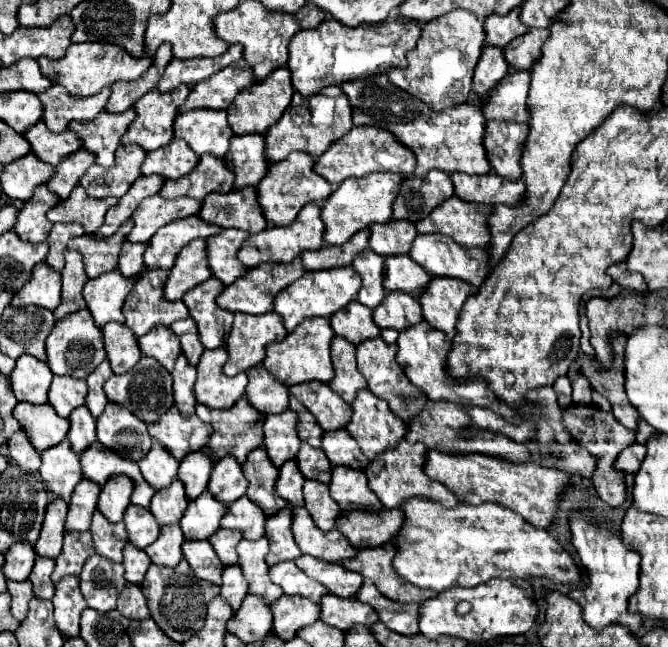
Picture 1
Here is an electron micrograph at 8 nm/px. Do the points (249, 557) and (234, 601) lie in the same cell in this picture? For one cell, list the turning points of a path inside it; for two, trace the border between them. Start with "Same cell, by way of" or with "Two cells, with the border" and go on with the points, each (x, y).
Two cells, with the border (239, 565), (242, 574), (244, 575), (244, 578), (247, 580), (249, 586), (249, 593)

